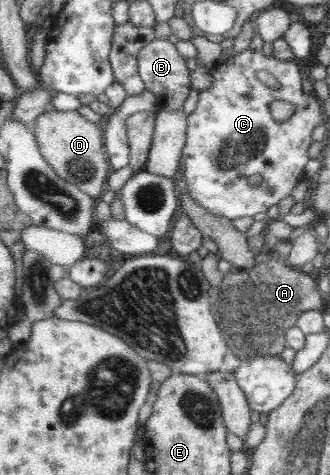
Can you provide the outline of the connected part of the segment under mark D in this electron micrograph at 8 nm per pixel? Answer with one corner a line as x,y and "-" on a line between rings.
49,108
30,125
36,136
42,157
52,166
58,177
76,184
92,198
100,198
106,190
106,181
112,167
103,144
103,125
97,125
74,111

